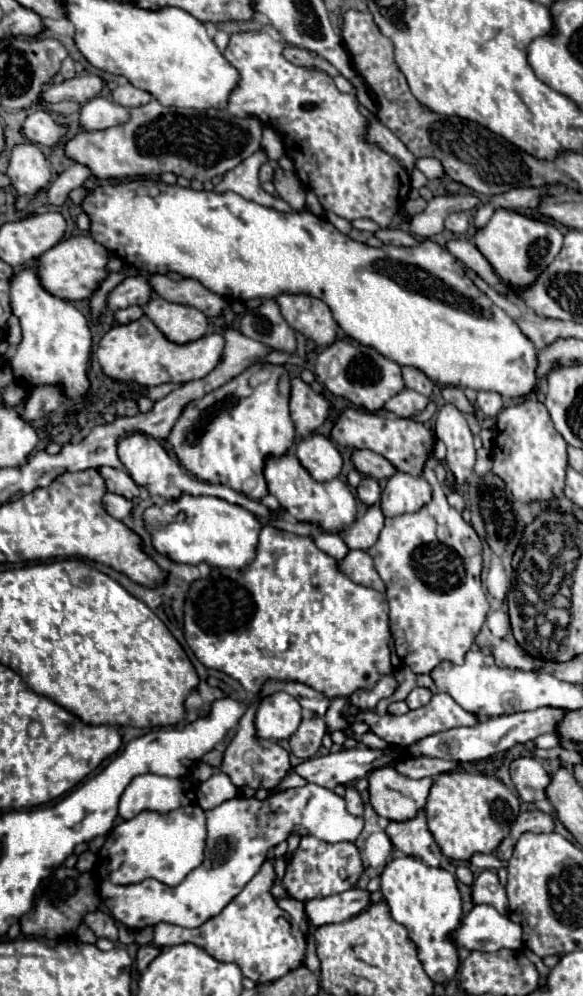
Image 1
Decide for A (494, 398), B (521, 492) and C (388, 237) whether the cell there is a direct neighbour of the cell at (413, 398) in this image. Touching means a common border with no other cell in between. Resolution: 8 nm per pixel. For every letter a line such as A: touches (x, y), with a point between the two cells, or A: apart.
A: apart
B: apart
C: apart

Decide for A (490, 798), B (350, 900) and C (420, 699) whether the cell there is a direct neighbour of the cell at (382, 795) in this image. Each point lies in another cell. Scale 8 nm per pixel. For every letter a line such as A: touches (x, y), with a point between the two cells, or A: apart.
A: touches (427, 794)
B: apart
C: apart

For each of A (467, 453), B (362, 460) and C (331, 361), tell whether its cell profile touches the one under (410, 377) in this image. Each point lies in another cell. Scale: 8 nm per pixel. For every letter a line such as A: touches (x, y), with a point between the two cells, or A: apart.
A: apart
B: apart
C: touches (402, 376)

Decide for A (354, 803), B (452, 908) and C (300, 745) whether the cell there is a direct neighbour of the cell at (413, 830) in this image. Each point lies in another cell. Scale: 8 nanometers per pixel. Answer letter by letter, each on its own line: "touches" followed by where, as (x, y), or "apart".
A: apart
B: touches (421, 861)
C: apart

